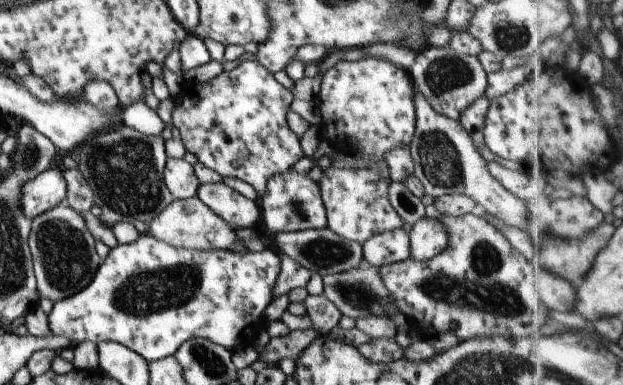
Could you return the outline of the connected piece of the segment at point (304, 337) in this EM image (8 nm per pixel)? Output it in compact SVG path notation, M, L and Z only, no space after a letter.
M312 328L306 331L290 331L287 336L271 338L270 343L259 352L259 359L275 365L279 365L282 359L296 361L320 335L321 333Z

